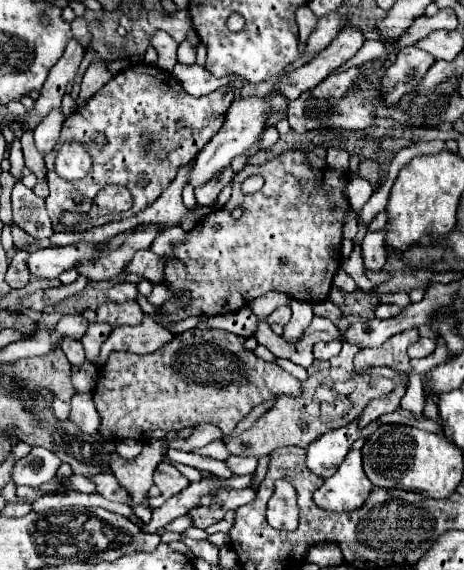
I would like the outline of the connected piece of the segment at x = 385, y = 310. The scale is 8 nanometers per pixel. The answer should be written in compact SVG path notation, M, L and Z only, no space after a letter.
M382 303L382 305L376 307L376 317L378 319L388 319L388 317L398 315L398 311L401 311L401 309L396 303Z

